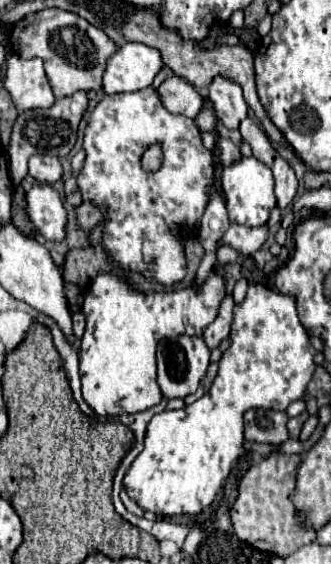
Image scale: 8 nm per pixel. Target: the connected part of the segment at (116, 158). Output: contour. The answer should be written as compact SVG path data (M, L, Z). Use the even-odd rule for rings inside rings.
M147 86L145 90L111 94L93 108L83 136L85 162L77 176L77 184L85 202L99 206L105 212L103 218L103 246L113 254L113 264L123 270L139 272L159 284L171 286L185 278L187 264L181 238L187 236L187 228L199 230L199 216L203 216L209 204L211 192L215 190L215 154L201 142L201 130L195 120L175 116L165 110L157 88ZM153 144L163 144L165 162L157 172L145 172L141 168L141 154Z

